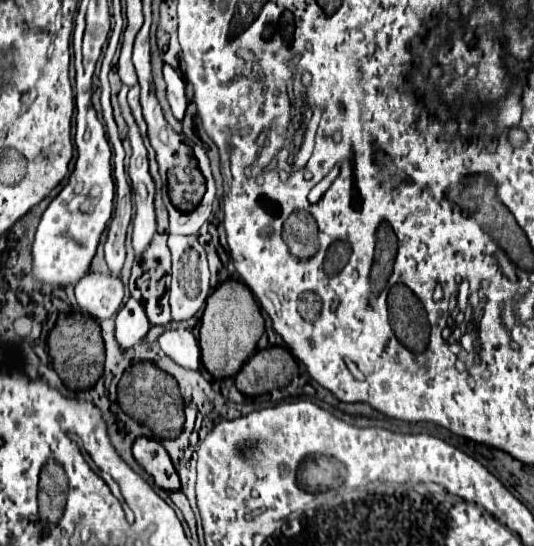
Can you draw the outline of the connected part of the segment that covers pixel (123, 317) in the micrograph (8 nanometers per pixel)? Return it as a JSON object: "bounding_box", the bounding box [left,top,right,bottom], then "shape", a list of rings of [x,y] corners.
{"bounding_box":[115,298,151,350],"shape":[[[129,298],[115,318],[115,340],[119,342],[119,348],[127,350],[135,346],[137,342],[141,342],[141,338],[147,334],[149,328],[151,324],[145,316],[143,304]]]}

